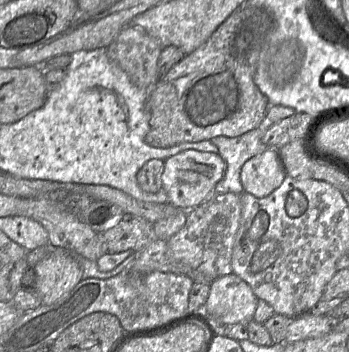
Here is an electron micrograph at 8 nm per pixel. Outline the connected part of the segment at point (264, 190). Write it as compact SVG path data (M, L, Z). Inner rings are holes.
M269 148L247 160L240 171L244 192L257 198L271 194L285 177L286 172L277 150Z

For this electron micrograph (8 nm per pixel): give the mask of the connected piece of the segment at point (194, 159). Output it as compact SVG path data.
M193 149L184 150L164 160L162 182L168 202L182 210L191 210L216 195L215 186L222 179L226 164L219 154Z

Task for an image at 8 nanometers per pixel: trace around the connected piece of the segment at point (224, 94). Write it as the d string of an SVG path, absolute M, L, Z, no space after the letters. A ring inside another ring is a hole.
M259 7L236 9L209 39L176 63L148 92L150 130L145 141L155 147L169 147L184 142L210 140L217 136L237 137L265 125L270 107L267 97L254 82L258 57L267 34L273 29L273 17Z

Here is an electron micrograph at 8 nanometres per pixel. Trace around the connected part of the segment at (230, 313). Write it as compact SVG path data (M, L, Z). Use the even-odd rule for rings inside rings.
M233 272L213 280L202 313L218 324L247 324L254 319L258 299Z

